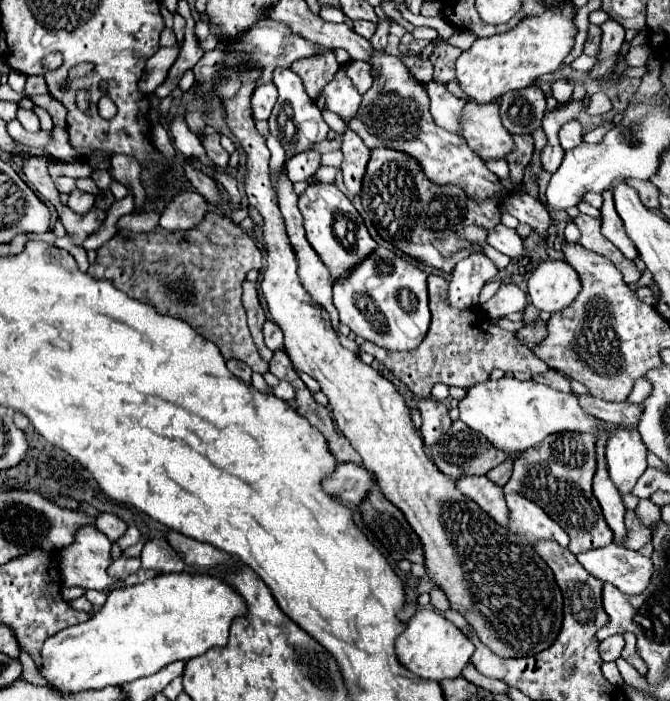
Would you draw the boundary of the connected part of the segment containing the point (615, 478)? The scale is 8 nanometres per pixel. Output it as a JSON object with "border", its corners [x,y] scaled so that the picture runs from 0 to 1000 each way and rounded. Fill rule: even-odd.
{"border":[[[921,612],[918,623],[912,623],[906,632],[903,652],[906,652],[909,680],[924,698],[924,703],[927,706],[942,703],[951,683],[966,669],[966,658],[963,658],[966,638],[954,626],[951,615]]]}

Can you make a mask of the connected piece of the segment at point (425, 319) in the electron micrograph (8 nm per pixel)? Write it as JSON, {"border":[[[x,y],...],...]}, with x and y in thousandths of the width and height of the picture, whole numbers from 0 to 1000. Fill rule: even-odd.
{"border":[[[563,352],[542,372],[527,378],[512,398],[503,398],[497,404],[497,432],[512,464],[518,464],[530,478],[578,501],[619,501],[637,478],[643,461],[643,444],[637,432],[637,389],[619,372],[575,352]]]}

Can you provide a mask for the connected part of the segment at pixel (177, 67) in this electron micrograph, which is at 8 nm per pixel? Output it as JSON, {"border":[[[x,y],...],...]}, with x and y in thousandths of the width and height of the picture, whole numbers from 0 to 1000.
{"border":[[[267,4],[267,21],[276,27],[276,58],[273,58],[273,64],[270,64],[270,73],[267,73],[267,81],[264,81],[264,87],[261,87],[261,93],[252,98],[252,107],[249,107],[249,113],[243,116],[243,121],[231,130],[231,136],[237,138],[237,141],[246,141],[264,121],[267,121],[267,116],[270,116],[270,110],[273,110],[273,104],[279,101],[279,98],[288,98],[288,93],[300,84],[300,78],[306,76],[303,70],[300,70],[300,64],[297,64],[297,58],[291,56],[291,30],[288,30],[288,24],[285,24],[285,16],[282,16],[282,7],[279,4]]]}

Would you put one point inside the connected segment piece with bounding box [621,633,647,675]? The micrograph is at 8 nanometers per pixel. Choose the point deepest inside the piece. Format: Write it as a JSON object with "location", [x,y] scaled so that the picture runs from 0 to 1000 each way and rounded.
{"location":[940,933]}

